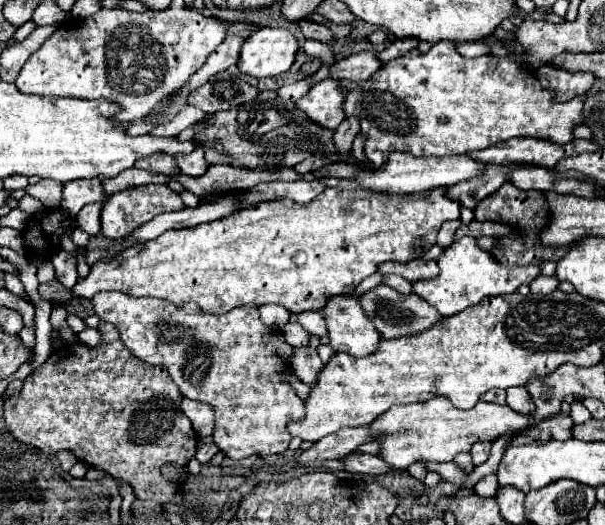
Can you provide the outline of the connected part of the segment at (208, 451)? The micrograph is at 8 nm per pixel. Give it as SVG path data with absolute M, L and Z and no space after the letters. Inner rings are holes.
M199 443L195 459L197 459L199 463L209 463L217 451L219 451L219 447L217 447L215 443L211 443L211 445L201 445L201 443Z

